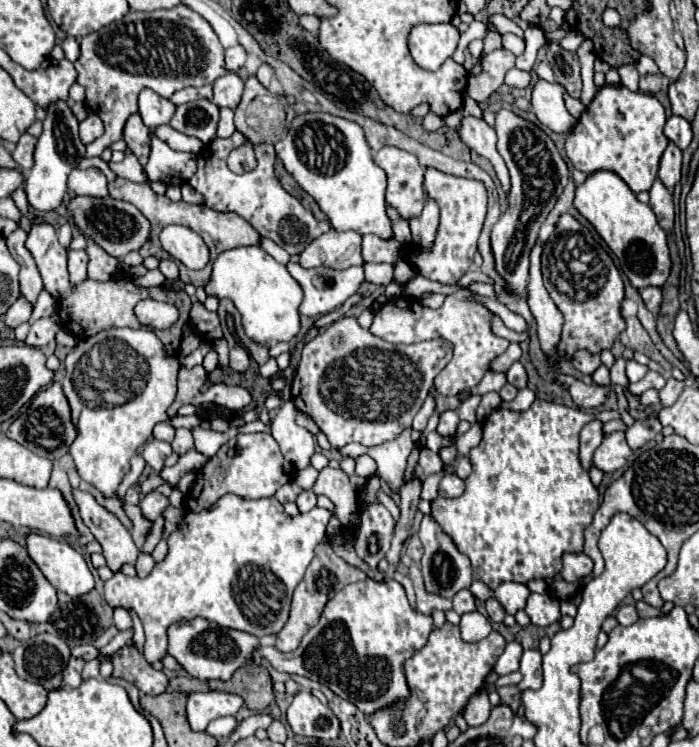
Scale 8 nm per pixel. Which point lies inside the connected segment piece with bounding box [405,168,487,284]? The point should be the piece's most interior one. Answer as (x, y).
(463, 202)

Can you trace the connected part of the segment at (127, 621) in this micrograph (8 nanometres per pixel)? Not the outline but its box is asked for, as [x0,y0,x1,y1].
[113,608,133,630]

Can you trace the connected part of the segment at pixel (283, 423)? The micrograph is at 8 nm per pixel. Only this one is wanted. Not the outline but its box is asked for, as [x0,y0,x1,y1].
[271,402,315,468]

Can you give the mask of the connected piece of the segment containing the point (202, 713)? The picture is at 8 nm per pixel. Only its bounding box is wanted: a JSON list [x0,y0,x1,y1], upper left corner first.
[187,692,243,730]

